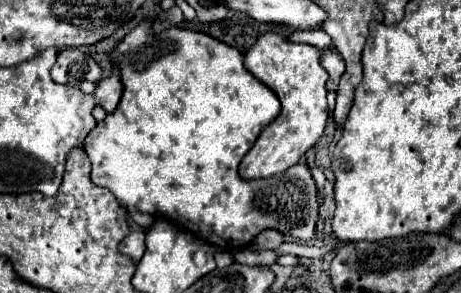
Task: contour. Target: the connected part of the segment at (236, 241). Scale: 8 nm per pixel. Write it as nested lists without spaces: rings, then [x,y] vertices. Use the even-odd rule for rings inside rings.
[[[143,21],[131,33],[125,35],[125,39],[113,51],[113,55],[123,55],[123,67],[119,67],[119,69],[121,69],[121,79],[123,79],[125,91],[123,91],[119,107],[113,113],[107,113],[105,121],[95,125],[95,129],[85,137],[85,145],[83,145],[89,159],[91,159],[91,163],[93,163],[91,181],[95,185],[107,187],[109,191],[113,191],[115,197],[119,199],[119,203],[125,209],[137,209],[137,211],[149,213],[153,217],[169,219],[169,221],[189,229],[197,237],[209,241],[211,245],[215,245],[223,251],[229,251],[229,253],[235,253],[235,251],[247,247],[265,229],[275,229],[281,235],[285,235],[287,239],[295,239],[295,241],[305,241],[307,243],[307,241],[313,239],[315,227],[317,227],[317,221],[319,221],[319,193],[317,193],[317,185],[315,185],[315,179],[311,175],[309,165],[299,163],[289,168],[285,183],[265,183],[264,179],[243,179],[239,175],[239,163],[241,163],[243,155],[253,147],[253,143],[257,141],[261,129],[267,127],[269,121],[273,121],[279,115],[281,103],[279,103],[277,95],[267,85],[259,83],[259,79],[255,79],[243,67],[243,55],[237,49],[233,49],[233,47],[229,47],[229,45],[225,45],[225,43],[221,43],[221,41],[217,41],[217,39],[213,39],[205,33],[197,33],[197,31],[181,29],[181,27],[169,27],[167,31],[153,35],[151,23]],[[127,55],[135,55],[135,67],[131,67],[131,63],[127,63]],[[139,57],[145,57],[147,63],[141,63]]]

